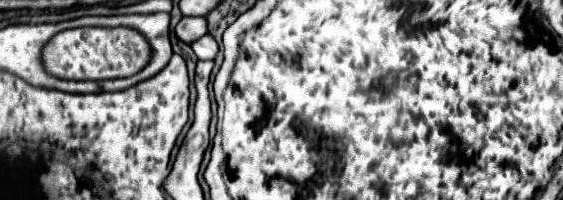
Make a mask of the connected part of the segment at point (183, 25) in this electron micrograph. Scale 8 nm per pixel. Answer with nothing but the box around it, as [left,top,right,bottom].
[176,17,208,43]

